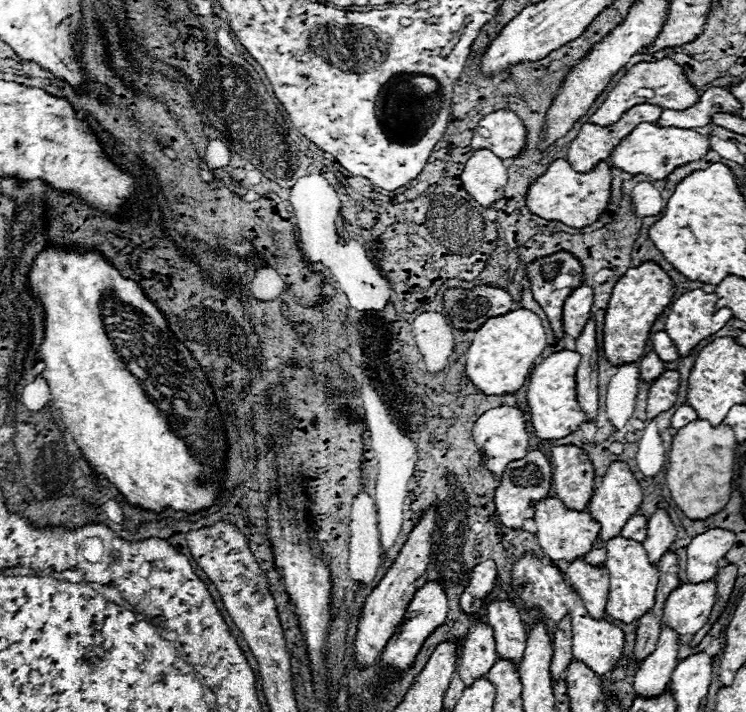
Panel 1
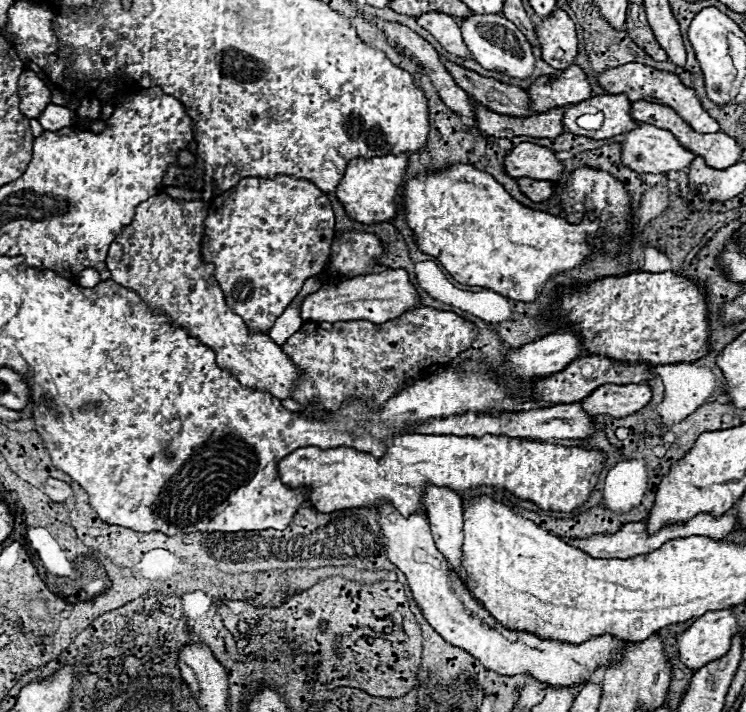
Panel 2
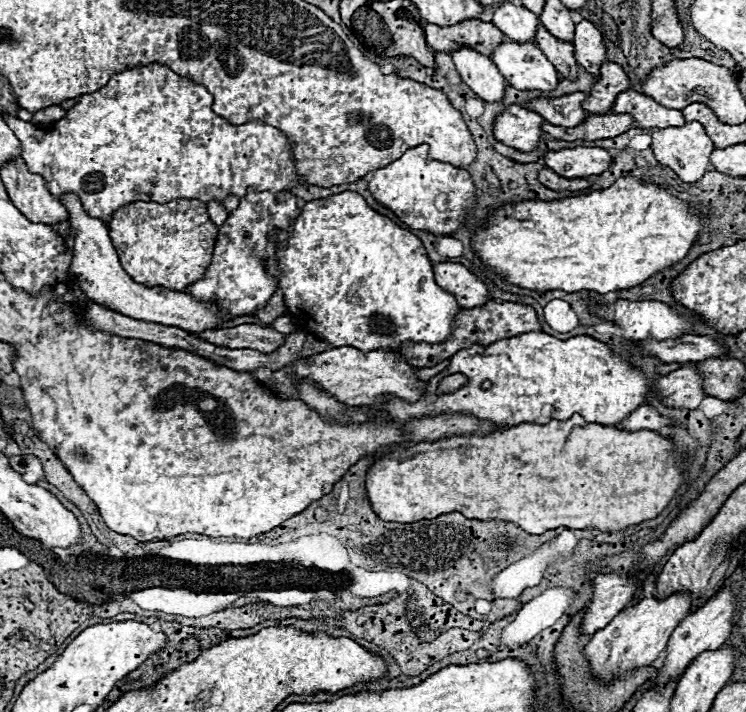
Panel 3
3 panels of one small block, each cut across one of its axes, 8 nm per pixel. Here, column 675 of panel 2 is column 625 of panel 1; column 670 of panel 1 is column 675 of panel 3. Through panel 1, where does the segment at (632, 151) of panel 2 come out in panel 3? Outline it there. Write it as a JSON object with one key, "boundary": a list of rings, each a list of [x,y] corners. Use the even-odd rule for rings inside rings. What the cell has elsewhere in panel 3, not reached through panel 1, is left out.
{"boundary":[[[688,122],[684,126],[676,126],[676,128],[654,130],[652,132],[652,150],[656,154],[656,160],[664,166],[670,166],[680,176],[682,182],[696,182],[710,168],[710,154],[714,150],[714,144],[710,140],[710,136],[704,132],[704,126],[700,122]]]}

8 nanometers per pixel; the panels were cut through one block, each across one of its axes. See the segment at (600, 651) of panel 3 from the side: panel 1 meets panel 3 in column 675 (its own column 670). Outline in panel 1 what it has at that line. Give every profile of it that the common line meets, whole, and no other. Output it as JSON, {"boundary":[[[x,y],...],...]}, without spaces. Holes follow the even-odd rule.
{"boundary":[[[714,580],[684,584],[676,588],[664,604],[662,628],[672,628],[680,638],[696,634],[708,620],[716,600]]]}

